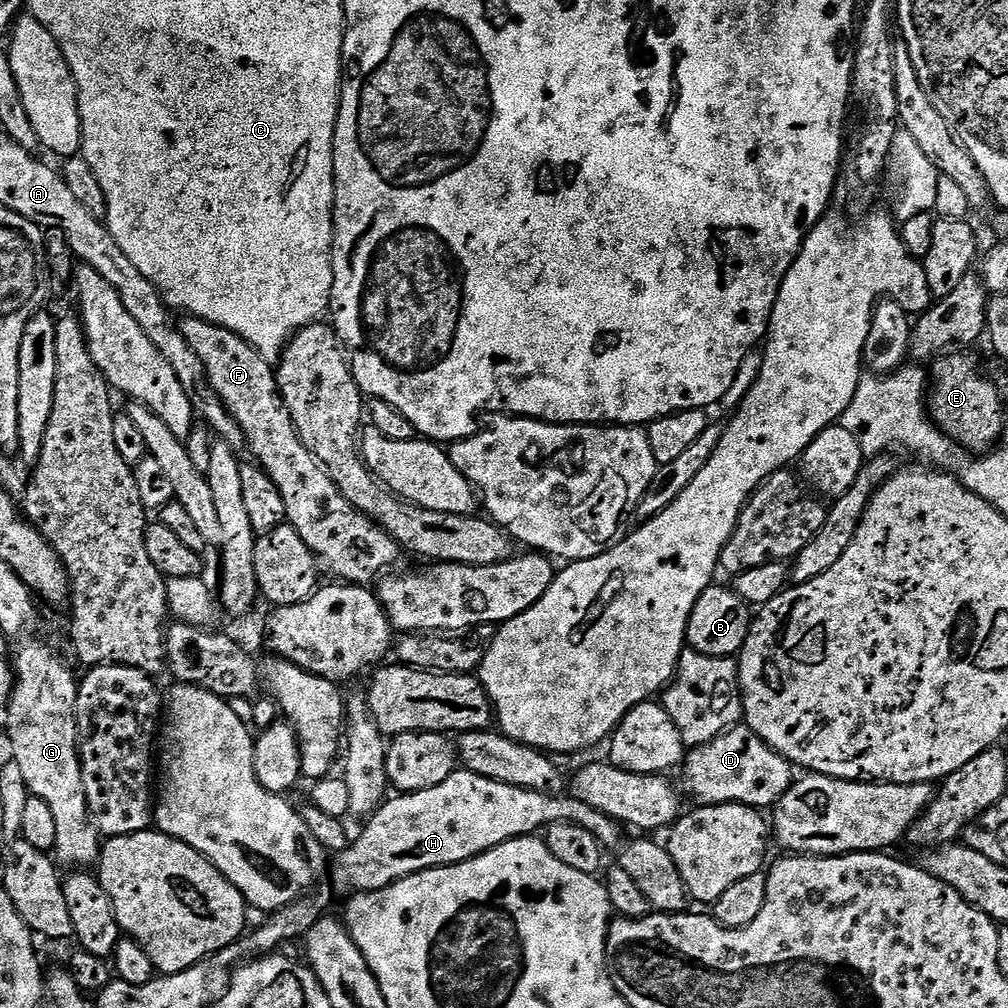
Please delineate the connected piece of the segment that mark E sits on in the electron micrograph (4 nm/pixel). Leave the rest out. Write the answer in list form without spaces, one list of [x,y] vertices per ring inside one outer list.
[[[956,350],[931,361],[930,391],[926,396],[928,411],[937,428],[956,444],[968,449],[973,454],[983,454],[1000,443],[1001,436],[1005,435],[1004,428],[1004,400],[996,389],[992,380],[987,380],[980,373],[980,364],[972,356],[963,356],[963,351]]]

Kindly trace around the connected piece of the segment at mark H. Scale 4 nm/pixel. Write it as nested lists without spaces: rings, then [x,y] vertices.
[[[457,770],[450,774],[450,778],[446,778],[446,782],[430,786],[430,790],[396,794],[385,799],[367,817],[365,824],[368,825],[361,830],[360,837],[357,840],[355,837],[346,850],[331,857],[332,888],[343,898],[351,898],[361,892],[377,892],[410,874],[461,864],[470,858],[481,856],[486,850],[494,850],[494,846],[502,846],[502,842],[510,842],[523,836],[536,836],[554,822],[574,822],[574,826],[583,826],[590,830],[590,834],[594,834],[594,838],[598,838],[598,842],[606,850],[612,850],[612,847],[615,849],[621,843],[620,821],[586,806],[586,802],[582,802],[577,796],[522,790],[522,786],[506,786],[506,782],[494,782],[494,778],[482,778],[482,774]]]

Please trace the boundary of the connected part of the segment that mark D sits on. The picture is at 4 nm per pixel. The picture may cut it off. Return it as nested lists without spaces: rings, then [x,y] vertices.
[[[747,726],[731,728],[718,738],[691,749],[683,758],[683,768],[683,791],[687,795],[689,792],[701,805],[745,804],[757,810],[771,809],[794,783],[793,765],[766,746],[766,742]]]

